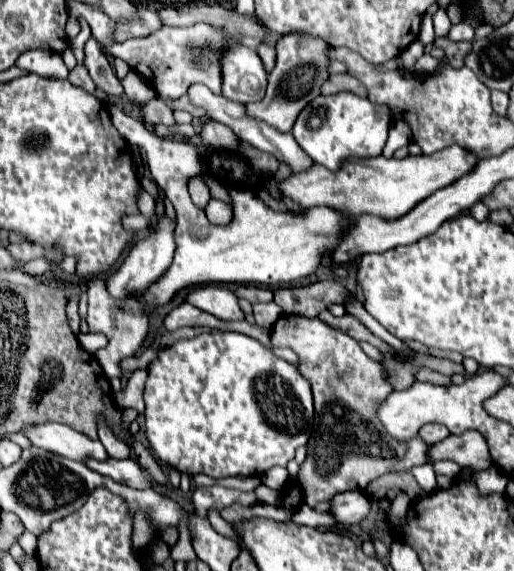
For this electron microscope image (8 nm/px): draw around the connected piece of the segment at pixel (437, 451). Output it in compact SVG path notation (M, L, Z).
M450 434L446 440L432 444L428 448L428 464L434 464L436 460L452 460L460 464L462 468L470 468L474 472L484 470L492 465L492 459L487 442L482 436L454 436Z

